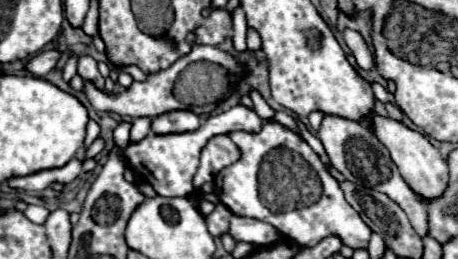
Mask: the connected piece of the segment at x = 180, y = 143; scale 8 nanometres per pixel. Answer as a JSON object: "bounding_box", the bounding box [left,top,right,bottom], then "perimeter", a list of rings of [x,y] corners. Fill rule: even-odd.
{"bounding_box":[121,105,263,197],"perimeter":[[[235,105],[225,113],[211,115],[197,131],[187,133],[169,133],[169,135],[157,135],[149,133],[145,139],[137,143],[129,143],[125,149],[121,149],[121,159],[127,169],[135,173],[135,177],[147,181],[159,195],[163,197],[189,197],[193,193],[193,175],[199,169],[199,155],[207,141],[219,133],[231,133],[231,131],[259,131],[263,119],[245,105]]]}

